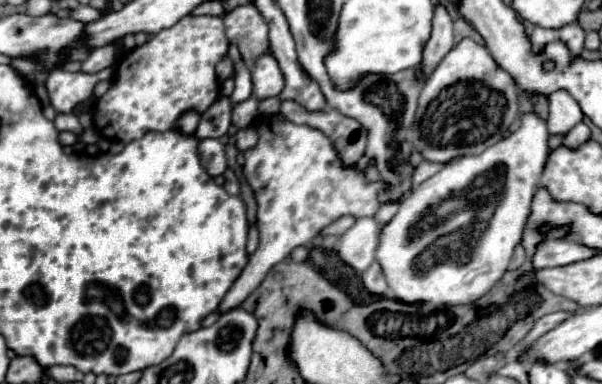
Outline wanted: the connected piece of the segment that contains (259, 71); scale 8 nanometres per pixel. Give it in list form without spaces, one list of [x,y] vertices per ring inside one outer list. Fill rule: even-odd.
[[[265,53],[251,65],[251,81],[253,81],[253,95],[261,101],[267,97],[277,97],[283,91],[285,79],[273,55]]]

